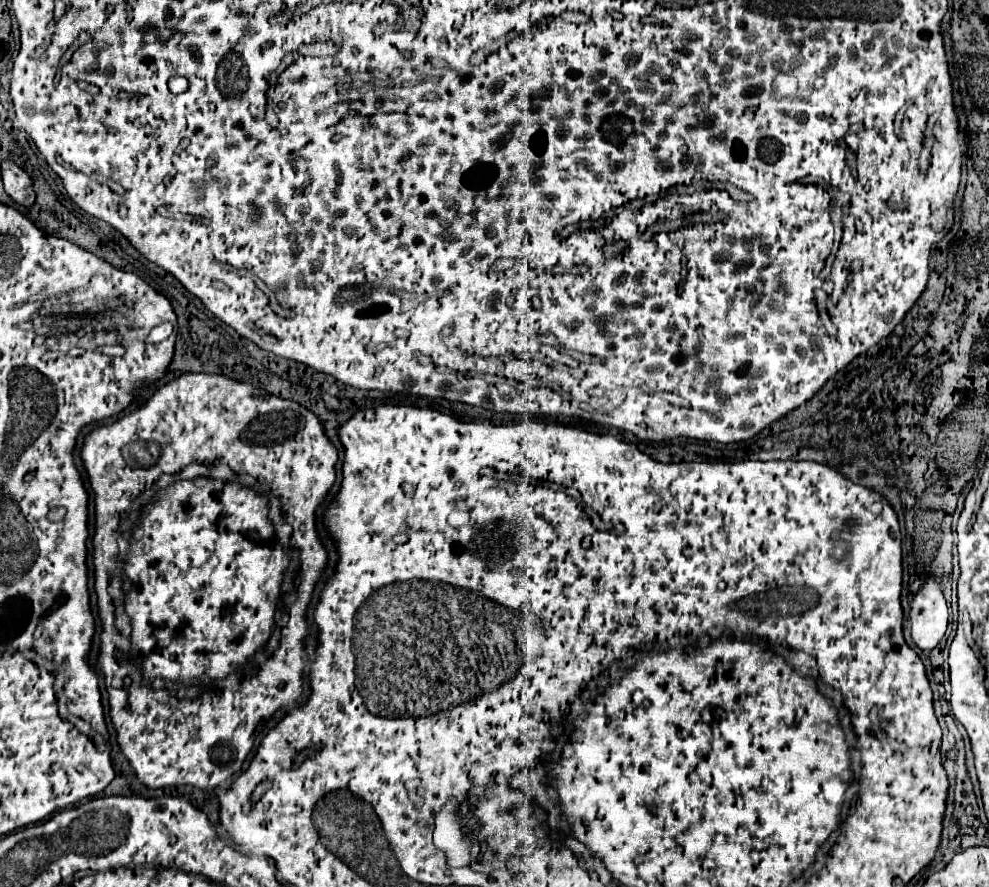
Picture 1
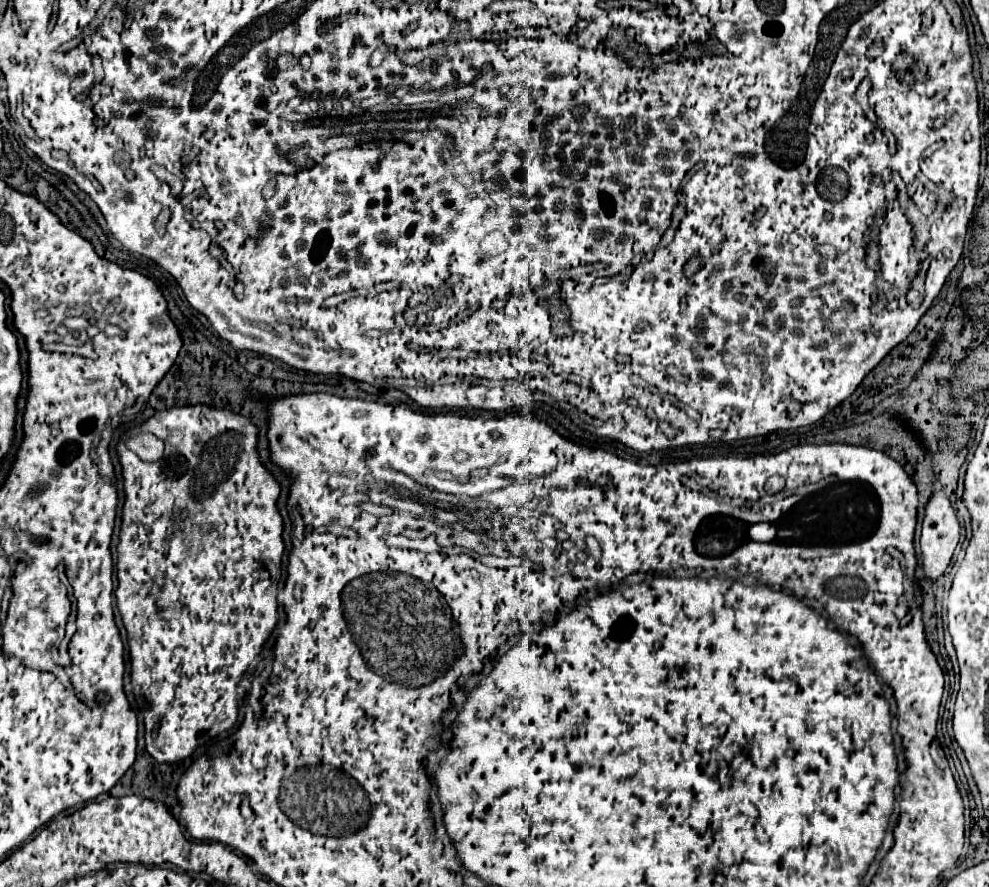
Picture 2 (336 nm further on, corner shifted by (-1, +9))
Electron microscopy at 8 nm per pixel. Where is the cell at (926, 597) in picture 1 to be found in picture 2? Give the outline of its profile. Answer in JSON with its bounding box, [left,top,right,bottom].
[922,491,960,583]

